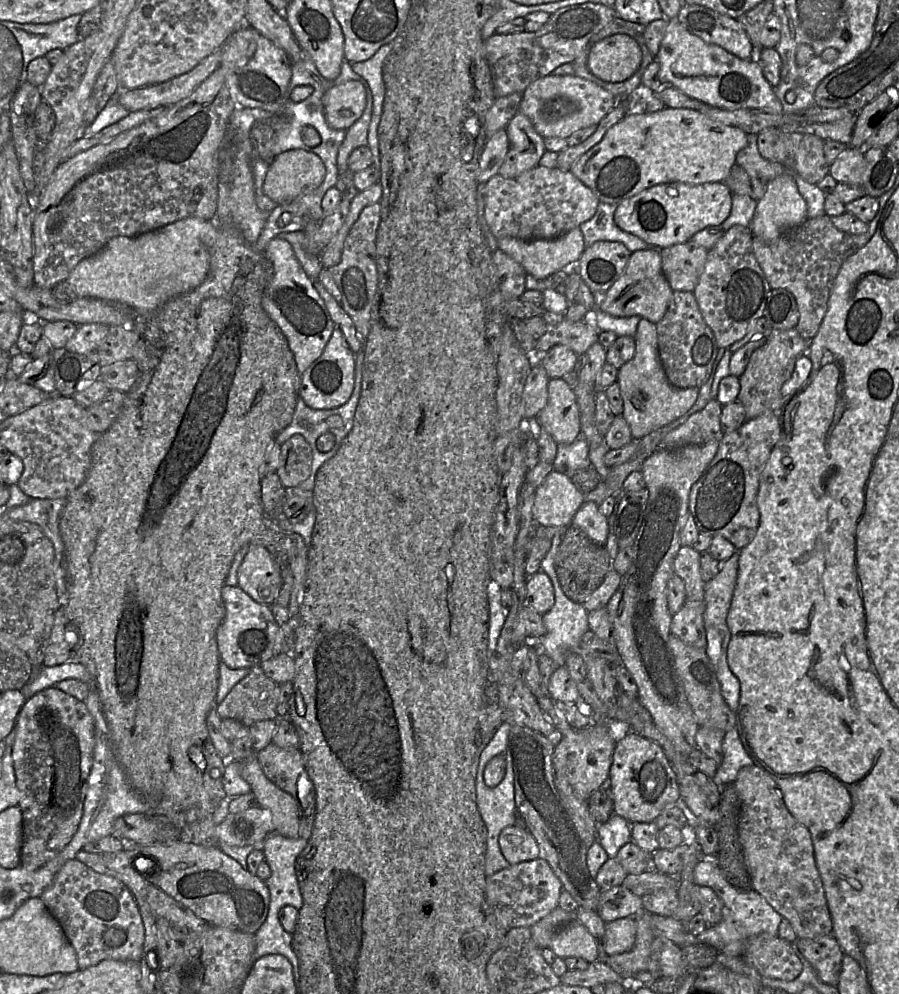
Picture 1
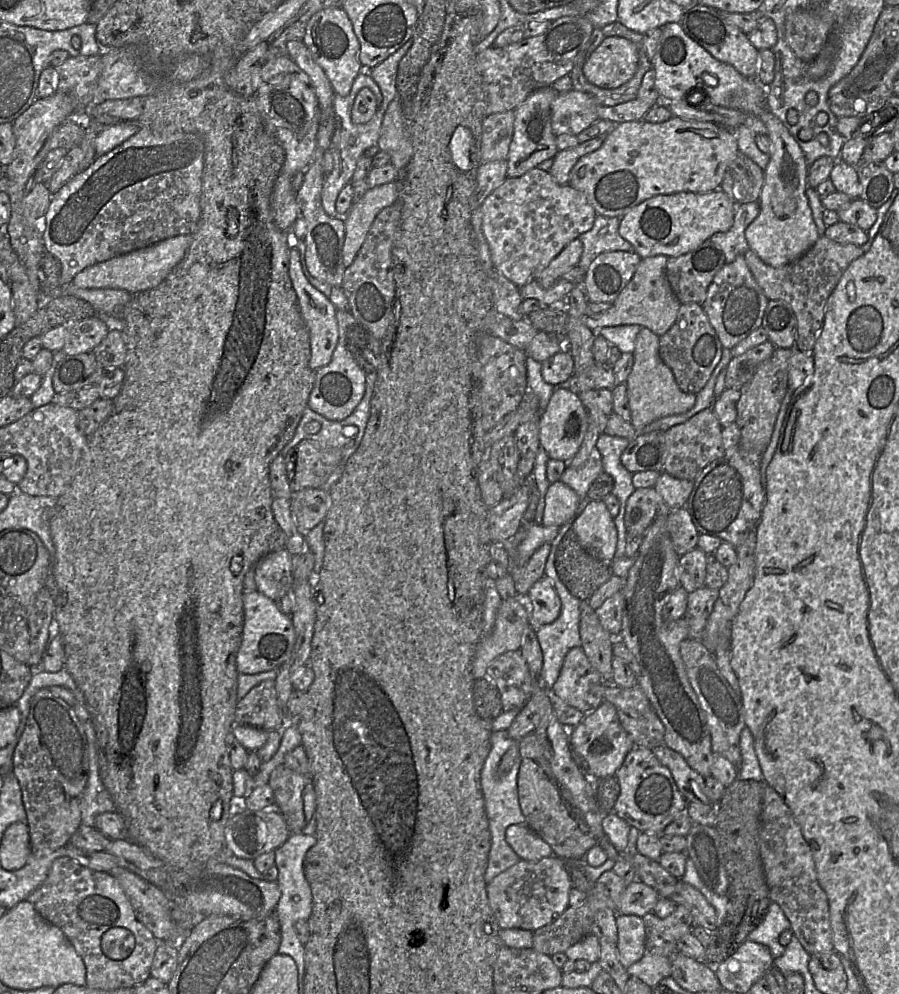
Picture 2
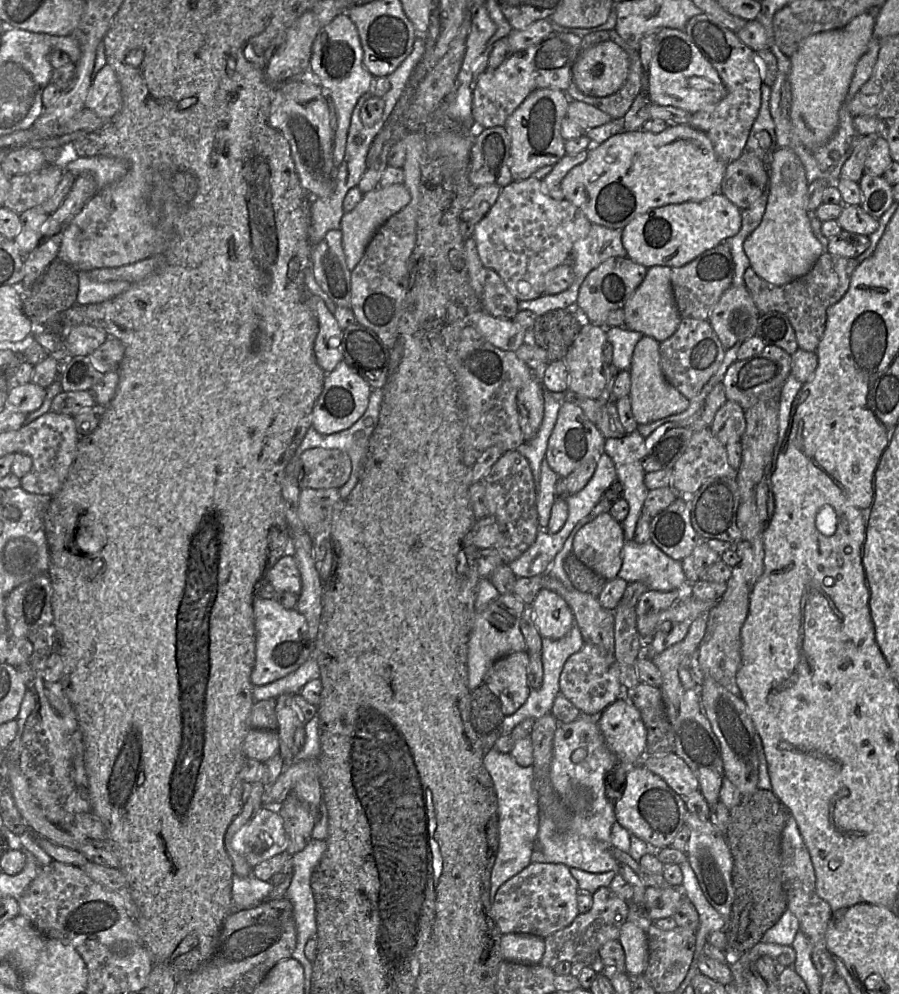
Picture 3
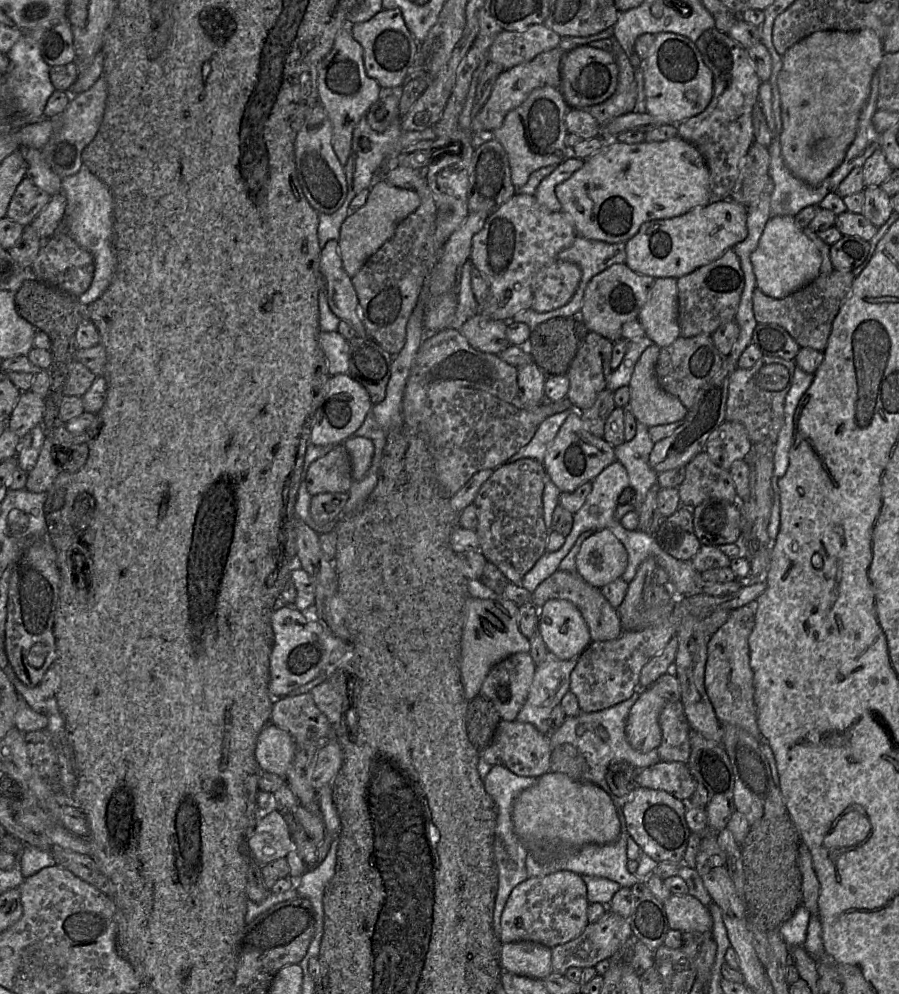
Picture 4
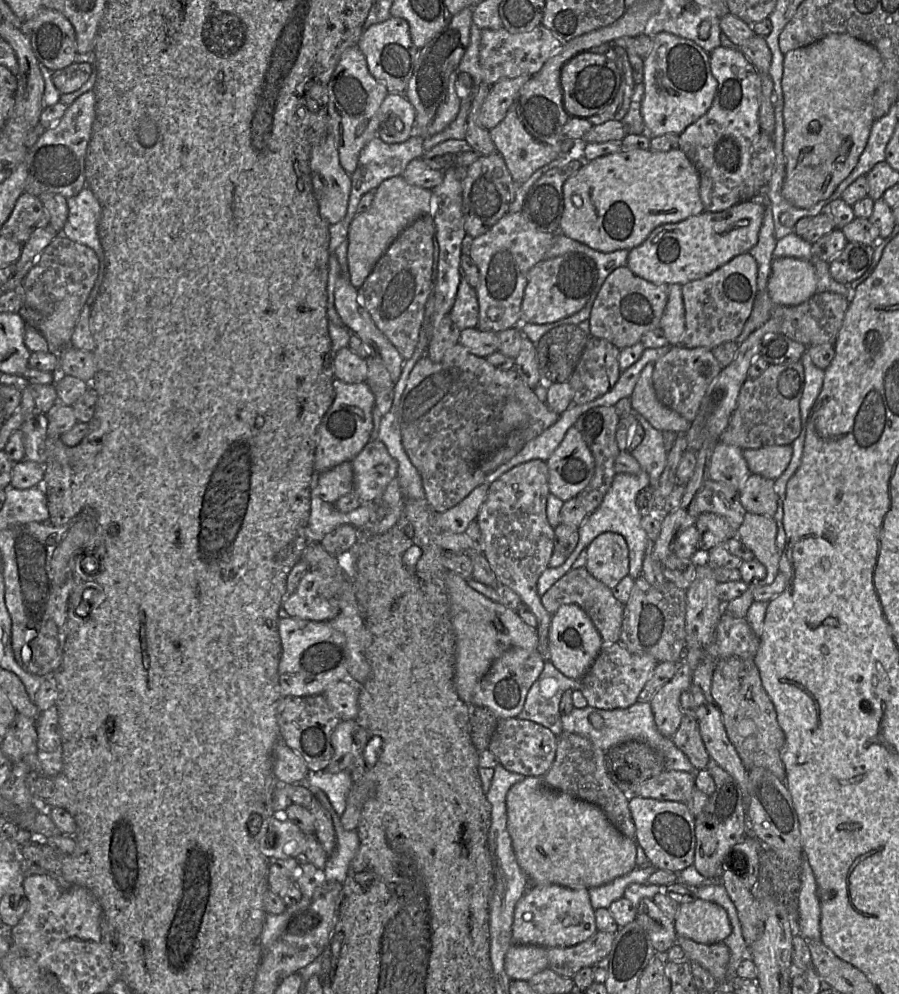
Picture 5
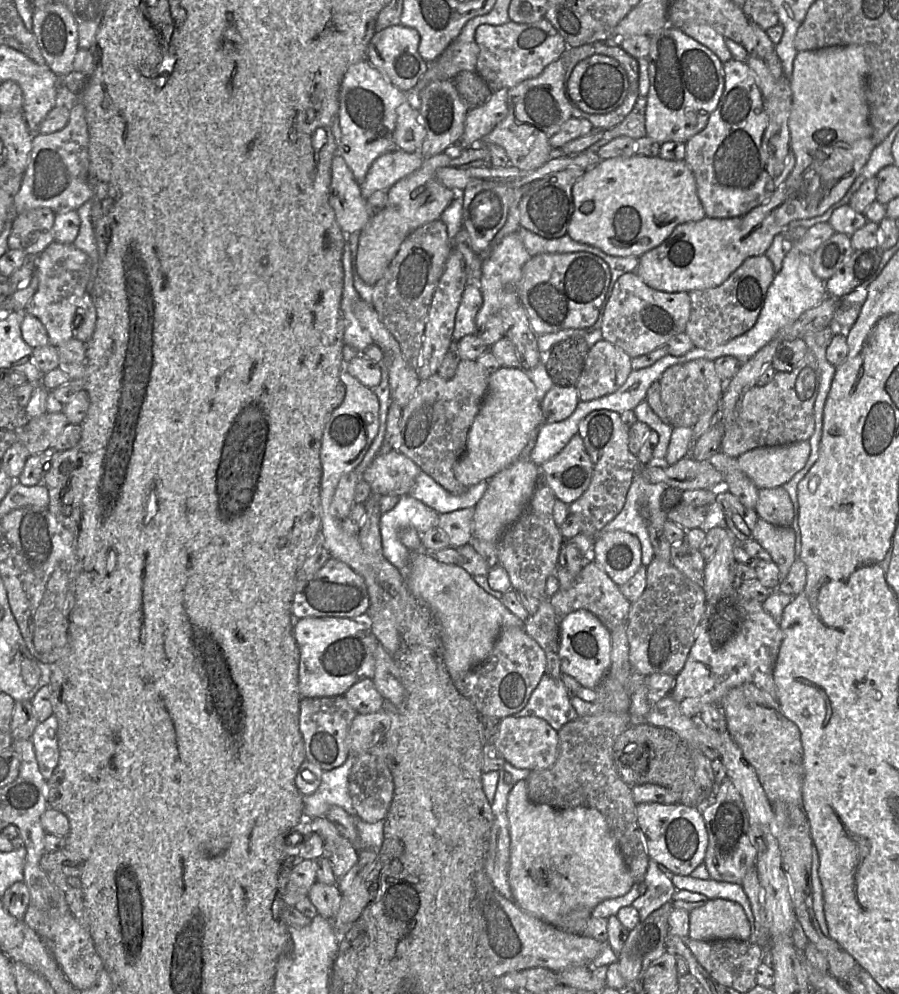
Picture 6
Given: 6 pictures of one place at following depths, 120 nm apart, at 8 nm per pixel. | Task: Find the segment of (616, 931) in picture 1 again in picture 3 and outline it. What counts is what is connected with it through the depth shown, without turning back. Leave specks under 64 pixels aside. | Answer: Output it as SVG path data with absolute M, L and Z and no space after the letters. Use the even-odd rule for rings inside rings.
M627 920L620 929L618 940L624 949L627 973L630 976L643 975L649 954L646 931Z

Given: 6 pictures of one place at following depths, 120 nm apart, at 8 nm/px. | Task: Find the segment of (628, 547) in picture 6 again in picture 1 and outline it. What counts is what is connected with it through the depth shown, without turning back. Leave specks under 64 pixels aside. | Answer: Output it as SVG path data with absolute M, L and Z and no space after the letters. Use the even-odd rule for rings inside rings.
M584 501L573 517L572 523L583 530L599 545L605 545L608 538L608 518L600 513L598 504Z

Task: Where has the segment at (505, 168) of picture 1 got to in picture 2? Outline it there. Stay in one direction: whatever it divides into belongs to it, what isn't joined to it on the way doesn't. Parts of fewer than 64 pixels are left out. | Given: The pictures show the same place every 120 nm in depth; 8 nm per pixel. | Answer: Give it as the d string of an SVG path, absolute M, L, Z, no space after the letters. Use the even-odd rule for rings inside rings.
M545 87L533 92L515 109L514 131L507 158L507 176L520 177L558 153L556 136L551 127L551 105L559 92Z

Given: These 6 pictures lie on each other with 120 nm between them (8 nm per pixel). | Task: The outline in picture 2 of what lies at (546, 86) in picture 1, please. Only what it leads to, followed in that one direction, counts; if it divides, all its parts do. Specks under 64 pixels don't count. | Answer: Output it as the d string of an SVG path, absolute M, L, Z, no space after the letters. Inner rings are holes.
M574 89L559 93L551 105L551 127L554 135L577 136L599 120L596 99Z

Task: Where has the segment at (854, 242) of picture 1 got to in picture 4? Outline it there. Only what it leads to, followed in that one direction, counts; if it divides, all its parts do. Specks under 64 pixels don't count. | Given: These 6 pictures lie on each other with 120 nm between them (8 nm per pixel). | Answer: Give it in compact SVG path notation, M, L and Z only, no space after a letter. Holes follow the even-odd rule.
M833 270L829 275L820 274L813 282L782 299L765 295L759 288L753 292L753 312L758 323L773 323L783 327L800 348L824 351L832 324L842 304L848 298L854 274L851 271Z

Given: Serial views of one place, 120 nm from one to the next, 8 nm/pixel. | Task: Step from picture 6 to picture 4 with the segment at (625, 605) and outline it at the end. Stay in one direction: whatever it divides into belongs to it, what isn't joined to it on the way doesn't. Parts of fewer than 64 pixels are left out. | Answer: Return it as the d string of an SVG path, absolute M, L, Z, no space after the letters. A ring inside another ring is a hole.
M557 570L544 580L532 594L532 604L538 610L549 600L566 600L571 602L582 614L590 632L592 642L616 640L622 635L618 612L603 596L599 588L587 583L578 573Z

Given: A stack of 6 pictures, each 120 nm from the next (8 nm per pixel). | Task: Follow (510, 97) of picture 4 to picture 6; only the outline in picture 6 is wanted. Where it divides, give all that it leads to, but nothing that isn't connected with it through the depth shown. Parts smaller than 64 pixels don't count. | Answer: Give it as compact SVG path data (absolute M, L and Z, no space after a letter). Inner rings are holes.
M507 88L491 93L489 99L481 106L470 108L465 120L461 147L470 147L482 142L508 114Z

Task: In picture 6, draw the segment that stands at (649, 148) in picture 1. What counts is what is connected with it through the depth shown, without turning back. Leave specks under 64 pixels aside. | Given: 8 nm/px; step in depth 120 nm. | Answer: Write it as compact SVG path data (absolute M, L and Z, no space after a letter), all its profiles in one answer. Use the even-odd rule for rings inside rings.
M633 155L601 160L575 182L572 197L574 212L567 235L577 242L597 247L606 254L617 257L639 258L659 246L678 225L700 221L706 217L697 194L694 174L685 159L672 161L659 156Z

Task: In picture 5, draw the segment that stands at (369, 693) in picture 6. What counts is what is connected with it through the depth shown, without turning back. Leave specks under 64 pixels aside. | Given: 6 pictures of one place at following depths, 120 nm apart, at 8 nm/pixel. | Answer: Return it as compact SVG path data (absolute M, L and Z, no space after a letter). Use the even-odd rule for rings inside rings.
M340 680L328 685L322 695L341 720L356 719L359 695L357 684L349 680Z

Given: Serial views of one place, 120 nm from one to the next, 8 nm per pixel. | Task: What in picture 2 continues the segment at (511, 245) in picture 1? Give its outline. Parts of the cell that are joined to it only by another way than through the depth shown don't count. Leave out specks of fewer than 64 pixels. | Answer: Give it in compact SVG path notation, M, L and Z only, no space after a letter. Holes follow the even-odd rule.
M574 239L538 274L535 281L543 288L551 288L565 272L578 265L582 252L582 241Z

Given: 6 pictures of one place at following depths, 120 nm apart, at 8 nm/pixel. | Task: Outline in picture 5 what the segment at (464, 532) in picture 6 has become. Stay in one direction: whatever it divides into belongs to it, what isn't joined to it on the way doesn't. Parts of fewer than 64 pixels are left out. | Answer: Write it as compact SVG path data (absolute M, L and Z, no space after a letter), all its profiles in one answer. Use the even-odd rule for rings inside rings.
M482 483L455 506L444 512L436 512L437 527L441 531L465 532L469 523L477 520L480 507L487 497L488 488L488 484Z

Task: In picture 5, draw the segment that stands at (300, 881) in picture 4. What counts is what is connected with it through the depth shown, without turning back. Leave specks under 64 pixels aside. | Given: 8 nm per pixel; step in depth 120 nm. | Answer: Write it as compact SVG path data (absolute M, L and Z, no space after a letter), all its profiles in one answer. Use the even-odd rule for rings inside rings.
M308 788L312 794L314 795L315 799L321 804L323 809L330 815L334 830L336 833L336 847L334 851L328 856L327 862L324 867L324 882L339 882L344 883L347 875L348 869L351 861L355 857L358 848L359 848L359 836L357 831L347 831L341 824L341 818L335 813L333 810L330 802L328 801L324 792L318 788Z

